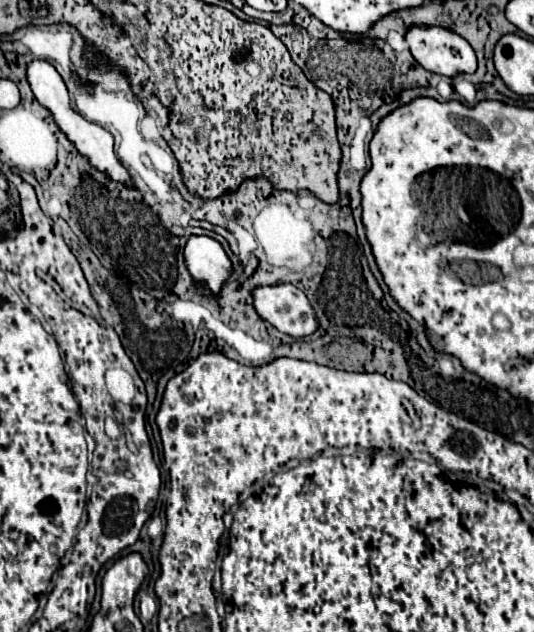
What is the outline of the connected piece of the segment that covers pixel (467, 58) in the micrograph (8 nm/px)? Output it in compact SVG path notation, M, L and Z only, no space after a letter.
M411 25L405 35L405 41L415 61L427 71L453 77L457 73L473 73L477 69L477 59L471 45L463 37L457 37L457 33L453 33L451 29L441 29L433 25Z

